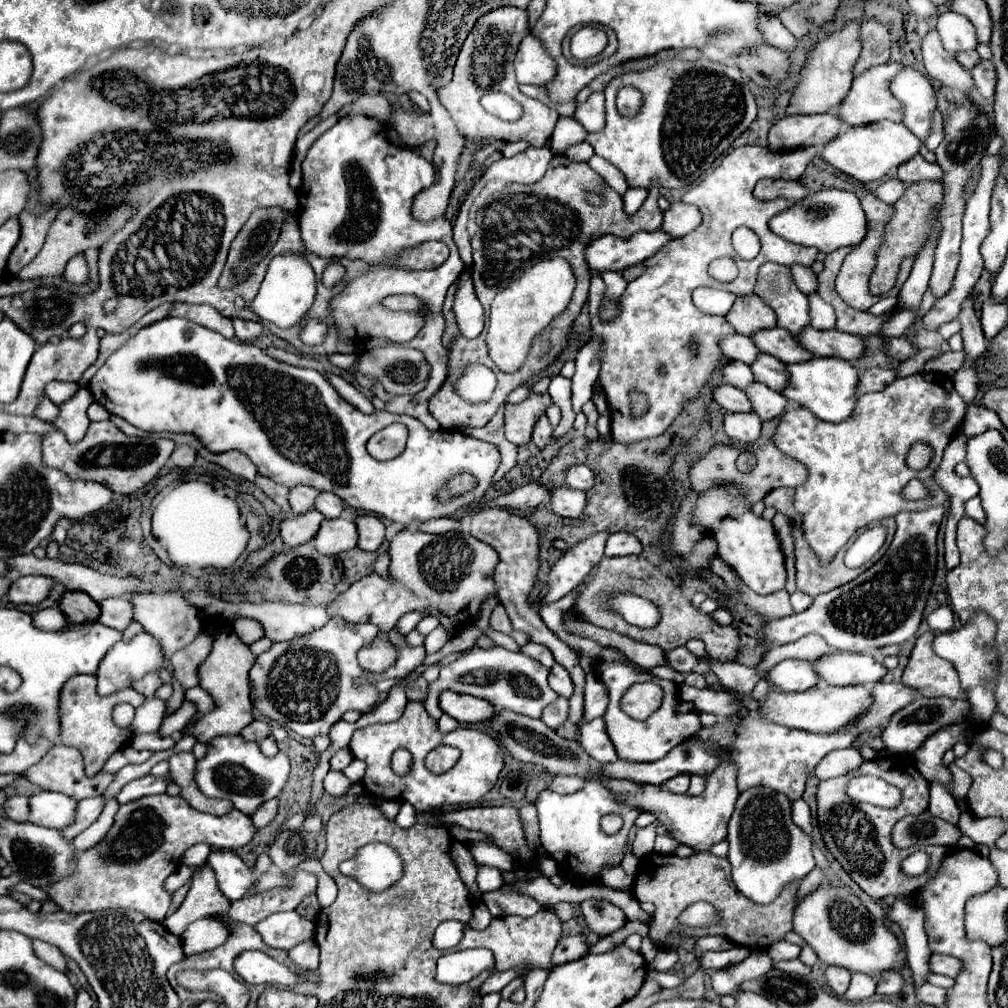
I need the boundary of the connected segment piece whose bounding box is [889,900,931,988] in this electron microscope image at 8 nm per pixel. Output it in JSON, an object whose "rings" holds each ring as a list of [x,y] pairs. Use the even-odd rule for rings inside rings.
{"rings":[[[897,900],[891,908],[889,918],[895,920],[903,928],[905,948],[907,948],[907,956],[909,956],[907,962],[913,972],[913,984],[915,984],[915,988],[923,986],[927,982],[927,976],[931,974],[931,968],[929,968],[931,950],[927,944],[925,928],[923,928],[925,912],[923,912],[923,908],[909,906],[907,902]]]}

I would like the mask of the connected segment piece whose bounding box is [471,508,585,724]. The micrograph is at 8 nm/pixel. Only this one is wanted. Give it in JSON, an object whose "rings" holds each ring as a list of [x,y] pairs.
{"rings":[[[491,508],[491,510],[485,510],[485,512],[477,512],[471,518],[471,534],[475,538],[479,538],[481,542],[493,546],[497,550],[497,554],[499,554],[499,564],[495,568],[497,598],[505,606],[505,610],[507,610],[507,614],[511,618],[513,628],[519,630],[519,632],[523,632],[523,634],[527,634],[529,636],[529,642],[547,646],[553,652],[555,662],[569,670],[571,680],[575,684],[575,692],[569,698],[569,708],[571,708],[569,710],[569,722],[581,724],[583,722],[583,686],[585,686],[585,672],[579,666],[577,654],[545,626],[545,622],[541,620],[541,616],[537,614],[537,610],[531,608],[529,602],[527,602],[527,596],[529,596],[529,592],[533,588],[533,582],[535,582],[535,576],[537,576],[537,568],[539,568],[539,560],[537,560],[537,556],[539,556],[537,530],[525,518],[521,518],[517,514],[511,514],[509,510]]]}

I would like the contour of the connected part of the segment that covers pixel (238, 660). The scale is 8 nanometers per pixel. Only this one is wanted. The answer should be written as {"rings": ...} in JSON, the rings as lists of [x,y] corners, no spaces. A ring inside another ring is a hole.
{"rings":[[[233,628],[219,630],[213,638],[213,648],[207,660],[199,666],[199,684],[205,692],[211,694],[215,708],[197,722],[189,726],[189,734],[197,740],[211,740],[205,736],[223,736],[223,734],[239,734],[249,722],[253,722],[253,702],[251,702],[251,686],[249,686],[249,670],[255,664],[255,654],[247,644],[239,640]]]}

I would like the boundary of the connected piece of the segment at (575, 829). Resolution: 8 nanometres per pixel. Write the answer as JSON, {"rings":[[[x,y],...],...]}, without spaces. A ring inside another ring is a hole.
{"rings":[[[585,782],[585,786],[569,796],[555,794],[549,790],[543,790],[535,802],[539,812],[539,824],[541,824],[541,844],[549,852],[549,856],[559,862],[561,874],[567,878],[581,876],[583,880],[597,878],[601,866],[609,864],[621,864],[621,858],[625,854],[623,846],[627,842],[627,834],[635,822],[635,818],[641,814],[639,810],[627,806],[625,802],[617,802],[615,796],[603,788],[599,782]],[[605,814],[619,814],[625,824],[615,836],[607,836],[599,828],[599,818]]]}

